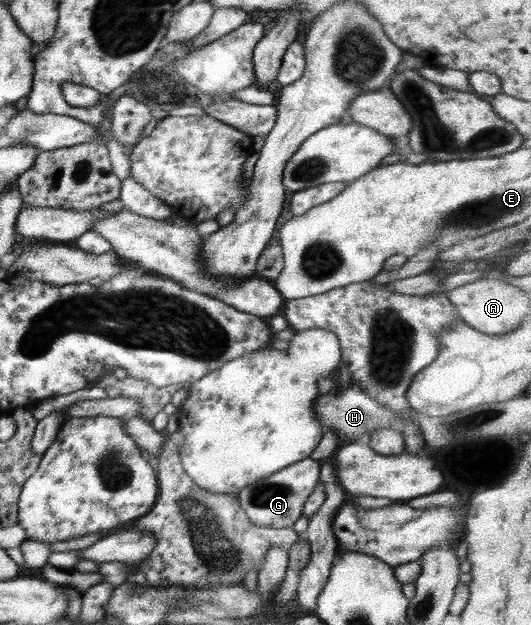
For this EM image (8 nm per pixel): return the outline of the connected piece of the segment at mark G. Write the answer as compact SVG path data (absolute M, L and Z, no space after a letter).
M306 458L280 469L263 480L245 485L238 491L237 498L248 519L260 527L292 528L296 520L303 515L303 505L321 479L321 464L322 461Z

